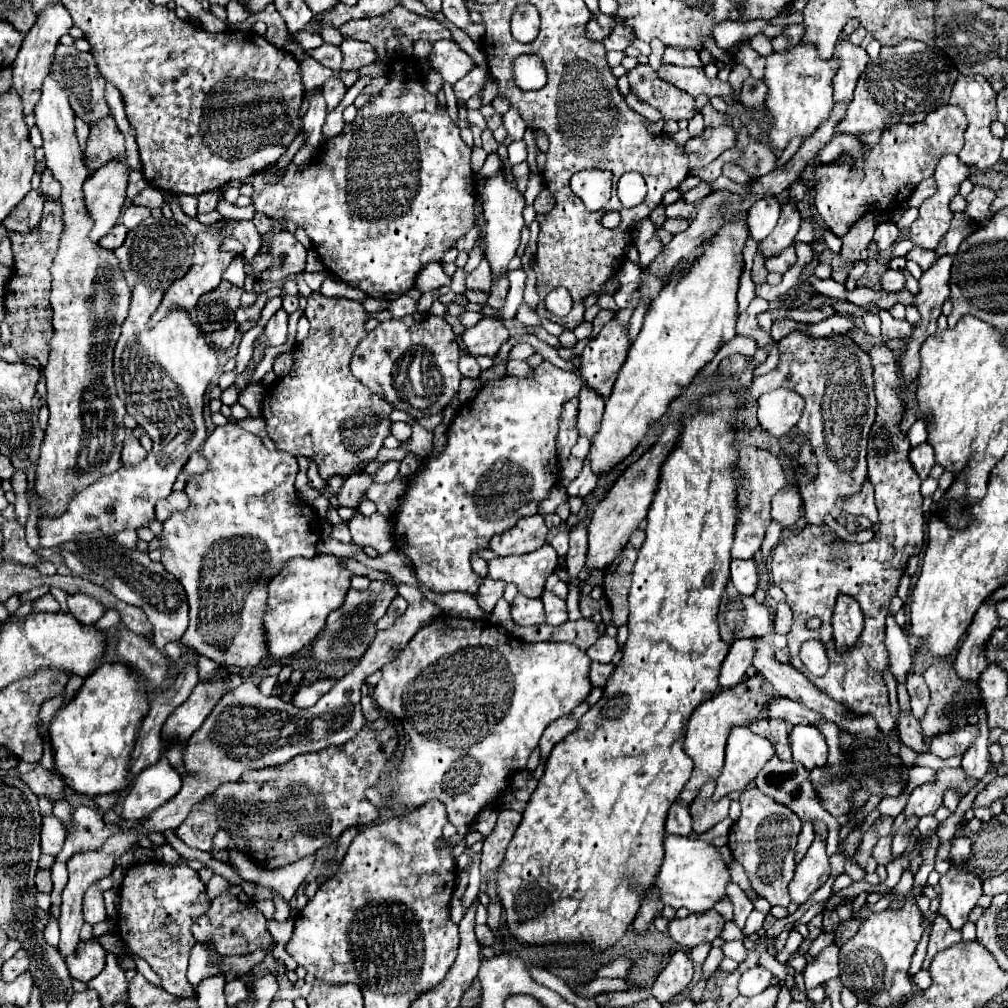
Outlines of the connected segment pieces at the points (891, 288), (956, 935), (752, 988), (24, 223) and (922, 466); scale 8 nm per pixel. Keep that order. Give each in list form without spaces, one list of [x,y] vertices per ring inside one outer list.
[[[886,270],[882,276],[882,288],[888,292],[898,292],[906,286],[904,270]]]
[[[936,916],[936,920],[932,922],[932,932],[930,932],[930,942],[928,942],[928,950],[926,950],[926,958],[924,958],[924,964],[922,968],[928,968],[932,958],[944,950],[944,948],[950,948],[952,944],[960,942],[962,936],[958,930],[950,928],[948,920],[944,916]]]
[[[756,966],[756,968],[742,974],[738,990],[740,990],[742,996],[748,996],[748,998],[756,996],[756,994],[764,992],[770,986],[770,978],[772,978],[770,970],[762,968],[762,966]]]
[[[40,188],[30,190],[22,200],[22,204],[18,204],[18,208],[14,208],[2,224],[10,232],[30,232],[30,228],[34,228],[34,224],[38,224],[42,216],[42,204],[44,204],[44,198]]]
[[[924,442],[924,444],[914,446],[914,448],[910,450],[910,462],[912,462],[914,470],[918,472],[918,476],[920,476],[920,478],[926,478],[926,476],[930,474],[932,466],[936,464],[936,460],[934,460],[934,450],[930,448],[930,444]]]

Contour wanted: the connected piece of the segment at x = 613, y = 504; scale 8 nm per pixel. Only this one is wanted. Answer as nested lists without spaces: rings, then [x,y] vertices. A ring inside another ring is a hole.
[[[678,424],[668,426],[660,434],[656,444],[646,454],[642,454],[634,464],[630,464],[618,476],[614,486],[608,490],[606,498],[596,504],[594,514],[588,522],[588,556],[584,564],[586,570],[590,572],[596,568],[604,570],[618,556],[618,552],[626,546],[626,540],[638,528],[638,524],[646,518],[646,512],[650,508],[650,502],[654,498],[656,484],[658,484],[658,466],[662,458],[668,456],[668,450],[674,446],[674,440],[678,440]]]

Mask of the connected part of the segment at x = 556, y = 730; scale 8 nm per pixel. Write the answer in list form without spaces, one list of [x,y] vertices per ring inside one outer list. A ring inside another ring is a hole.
[[[570,714],[554,720],[554,724],[550,724],[546,728],[546,732],[542,734],[542,740],[540,740],[540,752],[542,752],[542,758],[548,758],[550,750],[554,748],[554,744],[558,744],[562,738],[566,738],[570,732],[574,732],[578,728],[578,720],[572,718]]]

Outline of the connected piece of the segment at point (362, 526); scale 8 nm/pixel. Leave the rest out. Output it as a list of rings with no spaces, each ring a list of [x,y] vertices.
[[[382,514],[372,516],[356,516],[348,522],[352,542],[360,548],[372,546],[378,550],[378,554],[386,554],[394,548],[394,536],[392,536],[392,520]]]

